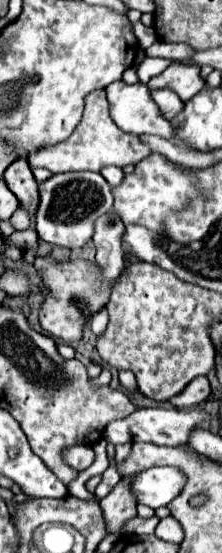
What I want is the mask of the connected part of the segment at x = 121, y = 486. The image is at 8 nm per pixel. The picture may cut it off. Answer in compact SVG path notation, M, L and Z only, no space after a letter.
M133 476L123 478L103 500L99 500L101 510L105 514L107 530L115 536L121 536L125 522L137 516L137 502L131 494L131 480Z

